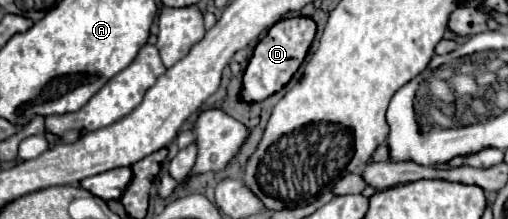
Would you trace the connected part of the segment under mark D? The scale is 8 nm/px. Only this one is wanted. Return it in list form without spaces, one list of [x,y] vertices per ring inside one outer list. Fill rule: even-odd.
[[[289,17],[289,19],[277,21],[267,31],[267,35],[257,43],[253,57],[245,69],[243,93],[241,93],[243,99],[255,103],[255,101],[263,101],[263,99],[271,97],[273,93],[277,93],[279,89],[283,89],[291,81],[291,77],[297,73],[299,65],[303,63],[303,59],[309,51],[309,45],[315,37],[315,31],[317,31],[317,25],[311,17]]]

